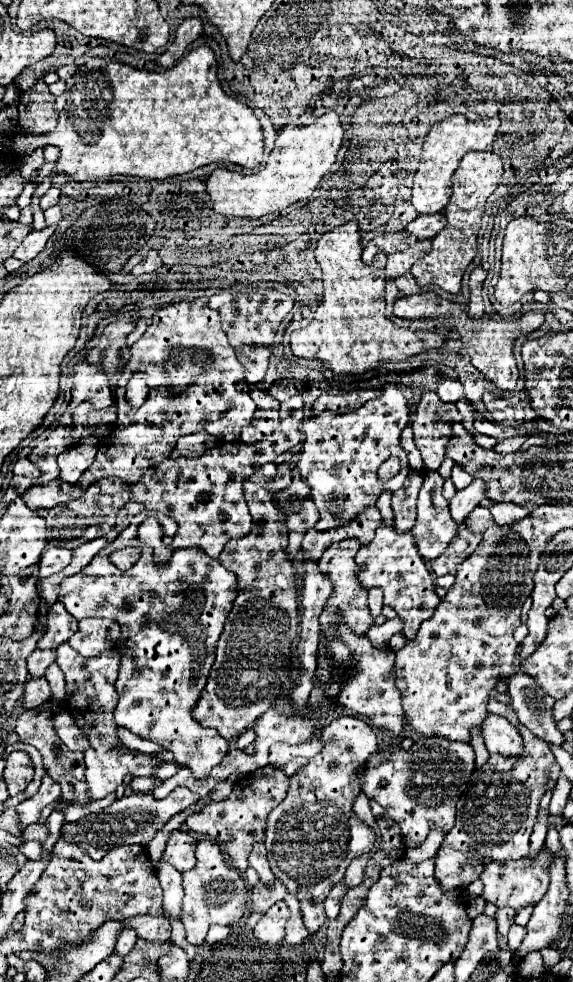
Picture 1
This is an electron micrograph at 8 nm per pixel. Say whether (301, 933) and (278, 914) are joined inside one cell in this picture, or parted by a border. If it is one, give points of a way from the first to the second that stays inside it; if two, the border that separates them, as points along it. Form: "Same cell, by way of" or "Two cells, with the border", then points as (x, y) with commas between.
Two cells, with the border (283, 943), (285, 936), (285, 925), (288, 921), (288, 918), (290, 917), (289, 906), (287, 905), (287, 903)

